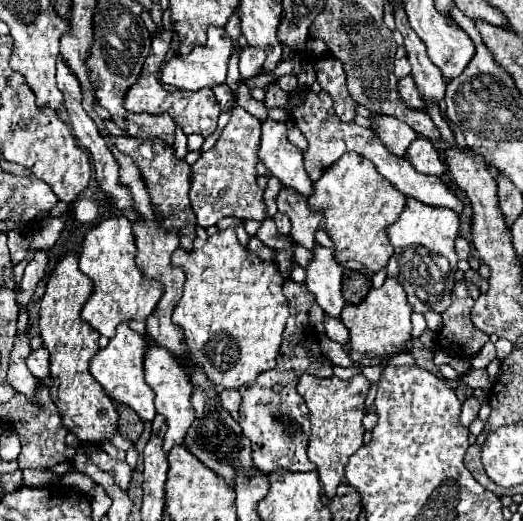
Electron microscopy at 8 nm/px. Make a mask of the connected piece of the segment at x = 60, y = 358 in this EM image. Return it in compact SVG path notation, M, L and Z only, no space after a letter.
M75 255L63 257L55 267L53 277L47 283L47 291L41 299L41 311L39 311L39 331L41 331L43 347L47 347L51 355L53 401L59 409L63 427L75 433L79 441L97 443L97 445L105 443L117 433L115 427L119 425L119 433L135 443L143 433L141 417L131 407L121 403L117 403L117 411L119 411L117 415L113 399L89 373L89 361L99 351L97 345L99 333L89 323L83 323L79 317L81 307L89 299L89 295L91 295L91 279L87 279L87 275L79 271L77 257Z

